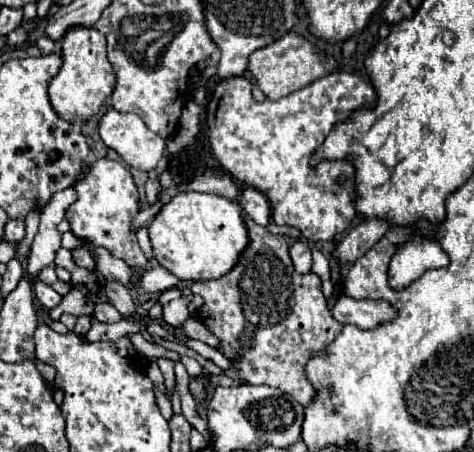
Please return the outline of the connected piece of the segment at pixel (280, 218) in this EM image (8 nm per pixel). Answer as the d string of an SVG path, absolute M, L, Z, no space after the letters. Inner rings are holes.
M346 71L330 73L312 85L290 93L278 101L264 99L256 101L252 97L252 89L248 79L244 77L232 77L224 79L212 93L210 103L206 105L208 113L208 139L214 157L218 163L240 183L254 187L262 191L272 207L272 219L276 225L290 225L302 231L302 237L310 243L318 241L330 241L336 235L340 235L344 229L348 229L350 221L356 215L354 203L358 199L356 191L356 167L352 161L338 159L338 161L320 161L316 165L310 163L312 153L318 151L318 147L324 143L328 133L334 129L336 123L344 123L352 117L354 111L360 111L364 107L376 105L376 89L368 79L362 79L360 75L352 75Z

